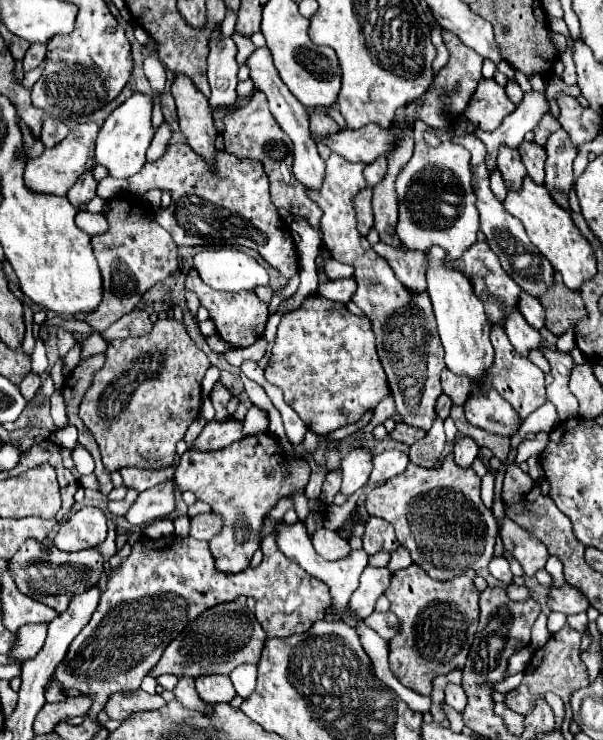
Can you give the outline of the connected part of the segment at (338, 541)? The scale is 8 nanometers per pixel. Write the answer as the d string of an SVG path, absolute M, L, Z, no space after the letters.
M320 529L312 535L312 543L314 549L318 551L320 557L324 557L326 561L336 561L344 555L348 555L350 545L346 539L342 539L336 531L328 531L328 529Z

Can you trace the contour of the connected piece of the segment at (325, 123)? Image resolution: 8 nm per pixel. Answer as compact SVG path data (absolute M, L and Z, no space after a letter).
M312 113L310 117L310 131L312 135L330 135L330 133L336 133L340 127L334 119L330 119L328 115L324 113Z

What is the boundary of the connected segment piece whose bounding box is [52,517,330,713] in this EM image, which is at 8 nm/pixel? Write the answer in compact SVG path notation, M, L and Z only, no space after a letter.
M270 517L266 519L266 529L268 533L260 542L264 554L262 563L234 575L222 575L222 571L214 567L214 557L206 543L188 547L188 541L182 539L180 543L164 545L158 539L142 535L134 543L132 553L108 575L106 591L90 623L86 623L78 639L70 645L52 681L94 697L94 711L100 713L112 693L138 691L142 679L154 663L158 663L170 639L202 611L226 603L228 597L254 597L256 619L270 639L306 633L314 621L324 619L330 607L330 591L322 581L308 575L298 563L278 551L274 521Z

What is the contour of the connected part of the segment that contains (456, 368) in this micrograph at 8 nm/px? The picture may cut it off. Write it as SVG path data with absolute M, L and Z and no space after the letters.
M430 247L426 251L426 283L428 295L432 299L434 315L438 321L438 335L446 349L446 365L456 375L466 375L474 383L486 381L486 369L492 365L494 349L490 343L490 321L482 307L482 299L474 295L472 283L450 265L452 261L446 259L446 251L442 247Z

